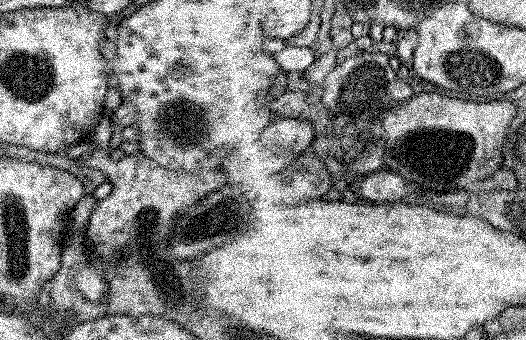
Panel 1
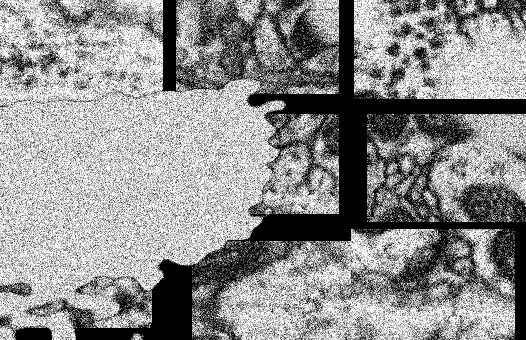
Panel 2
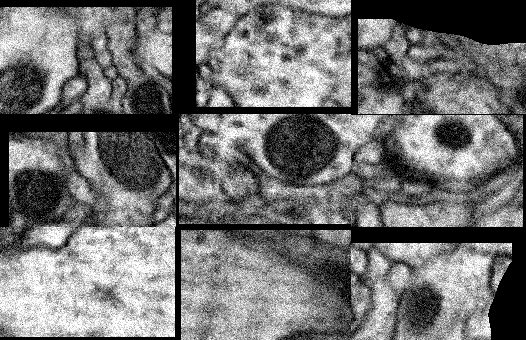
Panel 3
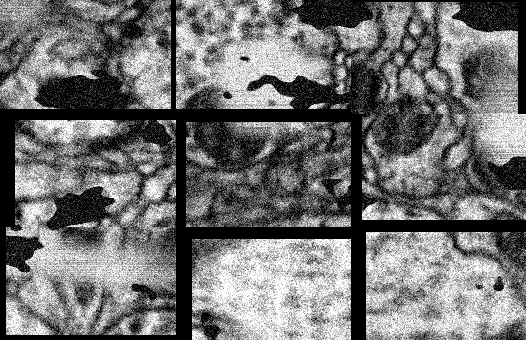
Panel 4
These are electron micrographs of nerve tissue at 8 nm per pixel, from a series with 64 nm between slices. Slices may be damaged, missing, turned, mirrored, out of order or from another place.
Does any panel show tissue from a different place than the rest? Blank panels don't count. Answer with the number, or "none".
none

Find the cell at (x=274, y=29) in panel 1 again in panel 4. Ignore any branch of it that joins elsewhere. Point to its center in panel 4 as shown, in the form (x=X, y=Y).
(x=363, y=31)

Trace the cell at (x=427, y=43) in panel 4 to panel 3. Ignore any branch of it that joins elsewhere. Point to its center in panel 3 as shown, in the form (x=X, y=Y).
(x=87, y=68)

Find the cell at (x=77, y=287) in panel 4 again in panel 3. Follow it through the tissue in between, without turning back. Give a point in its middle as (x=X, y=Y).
(x=452, y=285)

